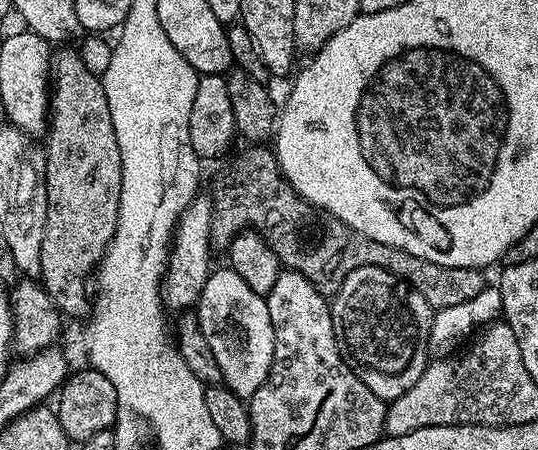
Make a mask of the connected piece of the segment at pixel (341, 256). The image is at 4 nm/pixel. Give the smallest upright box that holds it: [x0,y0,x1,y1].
[211,144,487,311]

